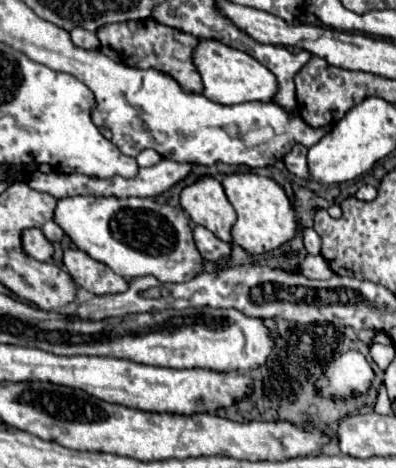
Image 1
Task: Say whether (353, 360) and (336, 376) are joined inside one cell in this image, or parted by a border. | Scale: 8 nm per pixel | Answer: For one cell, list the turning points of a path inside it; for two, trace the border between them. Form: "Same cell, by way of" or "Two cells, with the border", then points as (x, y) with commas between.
Same cell, by way of (346, 371)

